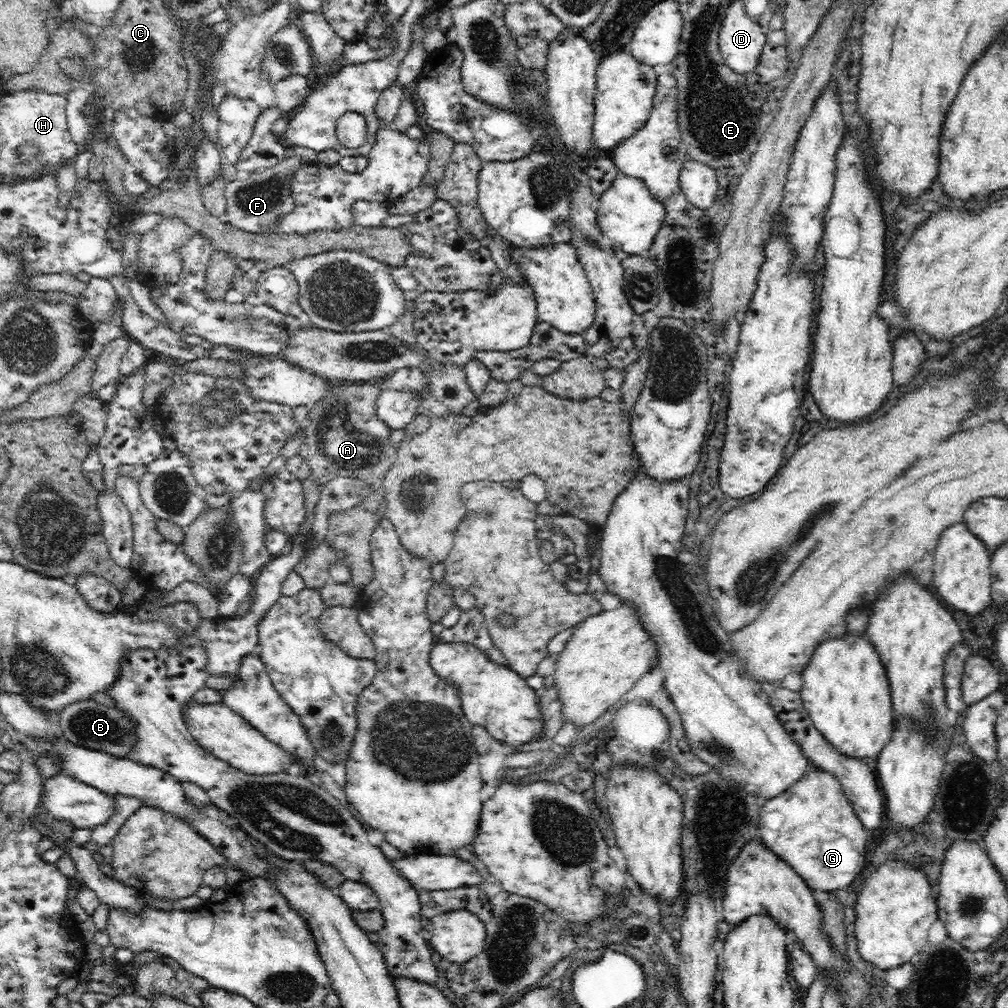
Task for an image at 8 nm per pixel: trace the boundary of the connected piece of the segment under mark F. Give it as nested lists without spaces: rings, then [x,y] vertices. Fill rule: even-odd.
[[[300,155],[284,157],[274,166],[252,171],[244,180],[233,180],[225,185],[227,207],[225,221],[233,227],[244,232],[252,232],[254,235],[264,232],[277,232],[274,224],[294,210],[295,202],[292,197],[292,178],[294,172],[303,164]]]

